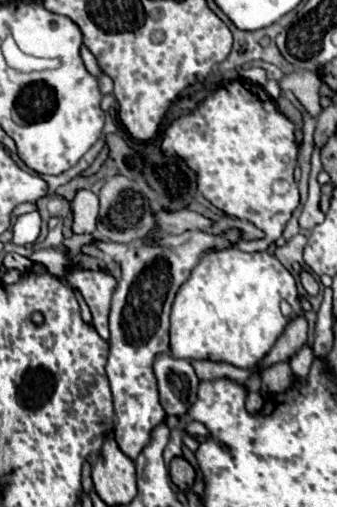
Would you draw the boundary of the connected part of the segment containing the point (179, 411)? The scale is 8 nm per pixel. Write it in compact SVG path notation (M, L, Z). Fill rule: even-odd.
M160 353L154 361L158 379L160 403L168 415L184 417L198 399L200 379L186 359L174 359L170 353Z

